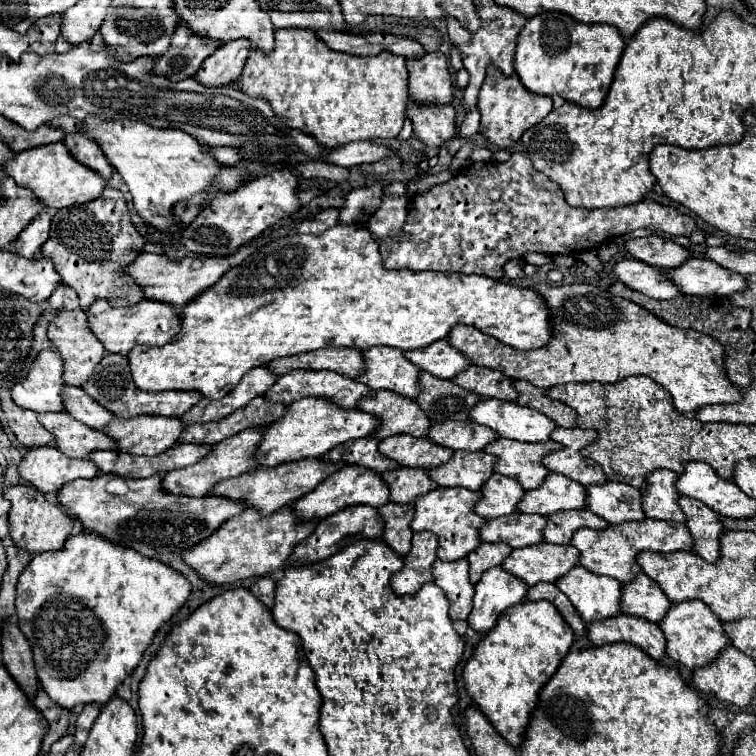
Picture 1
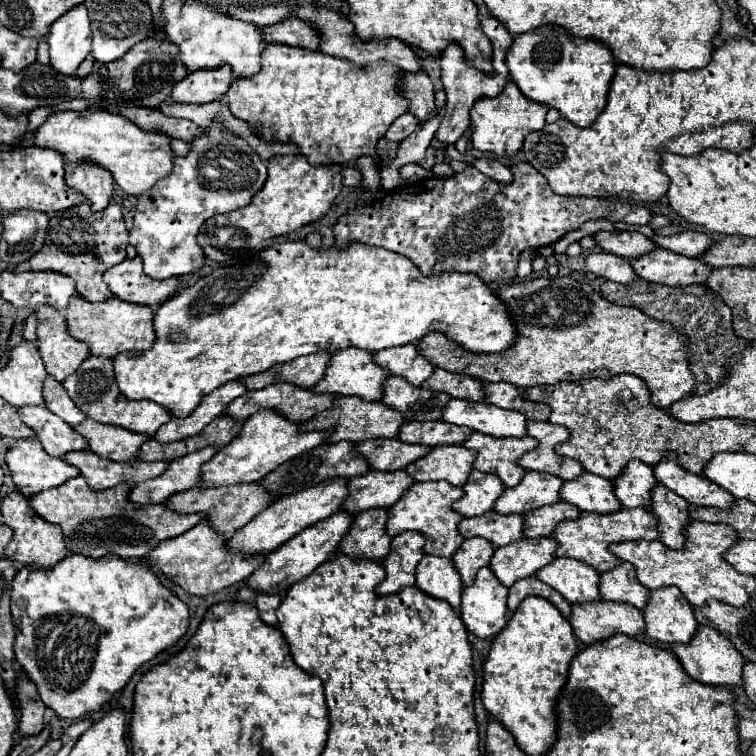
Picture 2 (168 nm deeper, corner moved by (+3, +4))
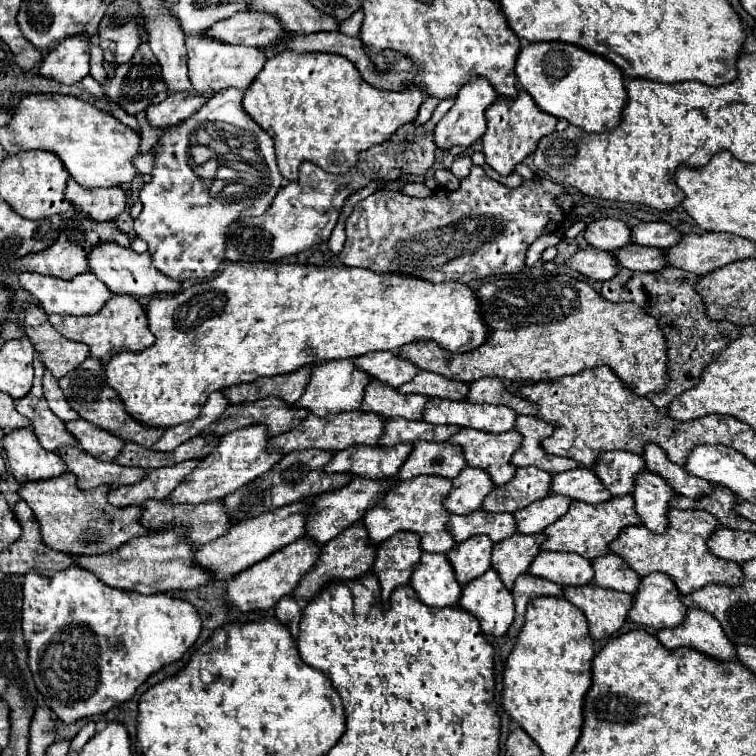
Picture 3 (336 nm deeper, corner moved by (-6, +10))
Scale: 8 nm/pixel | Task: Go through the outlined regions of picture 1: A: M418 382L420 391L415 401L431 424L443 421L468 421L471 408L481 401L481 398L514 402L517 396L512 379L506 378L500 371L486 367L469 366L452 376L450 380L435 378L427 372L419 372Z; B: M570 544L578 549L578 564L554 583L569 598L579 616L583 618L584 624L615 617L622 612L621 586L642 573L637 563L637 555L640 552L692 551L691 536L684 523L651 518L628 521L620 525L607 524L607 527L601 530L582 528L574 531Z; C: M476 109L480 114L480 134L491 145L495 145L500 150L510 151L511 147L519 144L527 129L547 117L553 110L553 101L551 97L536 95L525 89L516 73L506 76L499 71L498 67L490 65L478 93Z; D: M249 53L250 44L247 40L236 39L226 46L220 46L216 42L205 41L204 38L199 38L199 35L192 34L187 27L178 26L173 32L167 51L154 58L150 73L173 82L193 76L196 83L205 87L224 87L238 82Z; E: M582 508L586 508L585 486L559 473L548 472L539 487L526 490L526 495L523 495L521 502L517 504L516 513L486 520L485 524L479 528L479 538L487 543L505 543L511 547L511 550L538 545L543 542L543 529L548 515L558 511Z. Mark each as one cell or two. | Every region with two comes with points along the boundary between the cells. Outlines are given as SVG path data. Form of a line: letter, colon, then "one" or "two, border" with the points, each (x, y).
A: two, border (449, 380), (463, 389), (477, 394), (480, 398)
B: two, border (577, 564), (581, 564), (592, 572), (614, 577), (621, 584)
C: one
D: two, border (217, 45), (200, 64), (193, 76)
E: two, border (517, 512), (538, 513), (545, 518)

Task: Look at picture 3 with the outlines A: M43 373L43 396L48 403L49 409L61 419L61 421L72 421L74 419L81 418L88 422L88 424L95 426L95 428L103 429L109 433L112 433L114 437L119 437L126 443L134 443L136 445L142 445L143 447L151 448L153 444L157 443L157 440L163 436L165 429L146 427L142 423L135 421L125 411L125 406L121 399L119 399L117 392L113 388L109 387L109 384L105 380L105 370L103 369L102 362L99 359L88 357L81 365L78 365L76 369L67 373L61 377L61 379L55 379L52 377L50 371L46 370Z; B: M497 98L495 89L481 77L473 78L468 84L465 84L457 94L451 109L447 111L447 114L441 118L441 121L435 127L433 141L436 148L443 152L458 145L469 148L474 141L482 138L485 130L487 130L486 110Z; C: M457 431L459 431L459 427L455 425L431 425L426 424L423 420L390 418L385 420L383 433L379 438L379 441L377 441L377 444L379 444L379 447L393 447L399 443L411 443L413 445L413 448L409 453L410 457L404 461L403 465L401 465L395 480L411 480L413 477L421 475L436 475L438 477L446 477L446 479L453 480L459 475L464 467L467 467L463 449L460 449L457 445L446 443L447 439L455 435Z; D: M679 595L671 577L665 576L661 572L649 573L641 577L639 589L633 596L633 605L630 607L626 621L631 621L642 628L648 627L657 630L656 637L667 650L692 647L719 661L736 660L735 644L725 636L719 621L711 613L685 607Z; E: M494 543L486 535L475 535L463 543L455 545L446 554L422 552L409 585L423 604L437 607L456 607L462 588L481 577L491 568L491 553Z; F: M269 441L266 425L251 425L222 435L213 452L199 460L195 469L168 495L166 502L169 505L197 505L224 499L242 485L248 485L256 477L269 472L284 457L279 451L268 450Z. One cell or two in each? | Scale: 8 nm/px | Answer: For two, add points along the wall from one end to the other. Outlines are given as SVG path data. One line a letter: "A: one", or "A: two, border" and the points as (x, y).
A: two, border (58, 380), (58, 386), (66, 401), (79, 417)
B: one
C: two, border (445, 442), (421, 439), (411, 443)
D: two, border (688, 608), (679, 624), (657, 630)
E: two, border (446, 554), (445, 556), (452, 567), (454, 578), (462, 587)
F: one

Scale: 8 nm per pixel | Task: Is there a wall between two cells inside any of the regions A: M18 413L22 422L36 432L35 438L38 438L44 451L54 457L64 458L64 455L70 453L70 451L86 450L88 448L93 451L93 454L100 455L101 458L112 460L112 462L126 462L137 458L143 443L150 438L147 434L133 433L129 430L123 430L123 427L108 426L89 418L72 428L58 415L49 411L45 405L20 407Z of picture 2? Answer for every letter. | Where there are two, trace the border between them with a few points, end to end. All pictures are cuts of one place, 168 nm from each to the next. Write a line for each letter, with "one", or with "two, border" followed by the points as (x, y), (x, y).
A: two, border (72, 428), (84, 438), (88, 447)

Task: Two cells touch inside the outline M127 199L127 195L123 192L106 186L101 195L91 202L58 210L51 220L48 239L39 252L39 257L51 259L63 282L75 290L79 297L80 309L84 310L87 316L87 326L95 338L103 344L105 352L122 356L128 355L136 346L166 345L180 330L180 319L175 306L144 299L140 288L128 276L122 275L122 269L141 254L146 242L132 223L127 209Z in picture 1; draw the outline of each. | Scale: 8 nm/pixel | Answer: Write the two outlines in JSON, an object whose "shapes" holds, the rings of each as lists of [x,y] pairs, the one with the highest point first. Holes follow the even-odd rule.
{"shapes":[[[[106,186],[96,199],[79,206],[58,210],[51,220],[50,234],[40,248],[39,257],[51,259],[55,270],[62,276],[63,282],[75,290],[82,310],[88,309],[97,299],[106,299],[113,307],[117,308],[135,305],[144,298],[140,288],[128,276],[122,275],[122,269],[141,254],[142,247],[146,242],[132,223],[129,209],[127,209],[127,199],[127,195],[123,192]]],[[[97,299],[88,309],[87,326],[95,338],[103,344],[105,352],[126,356],[136,346],[161,347],[180,330],[180,319],[175,306],[144,299],[135,305],[113,307],[106,299]]]]}

